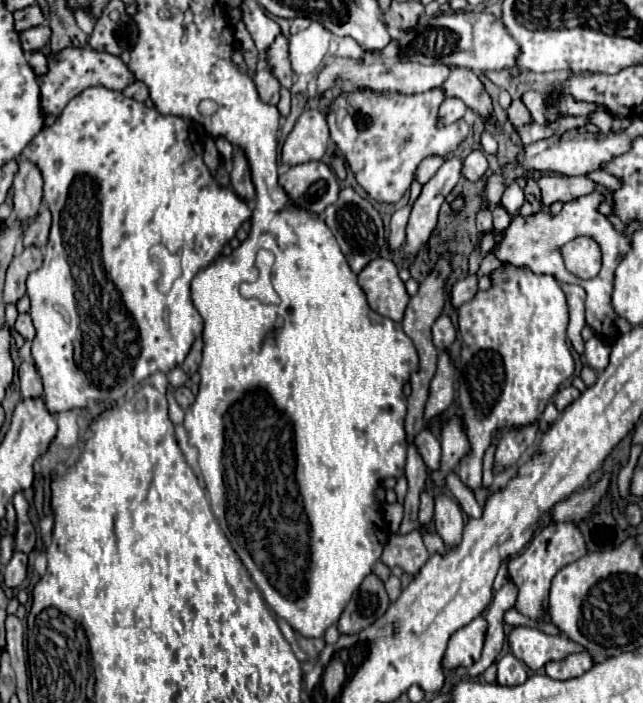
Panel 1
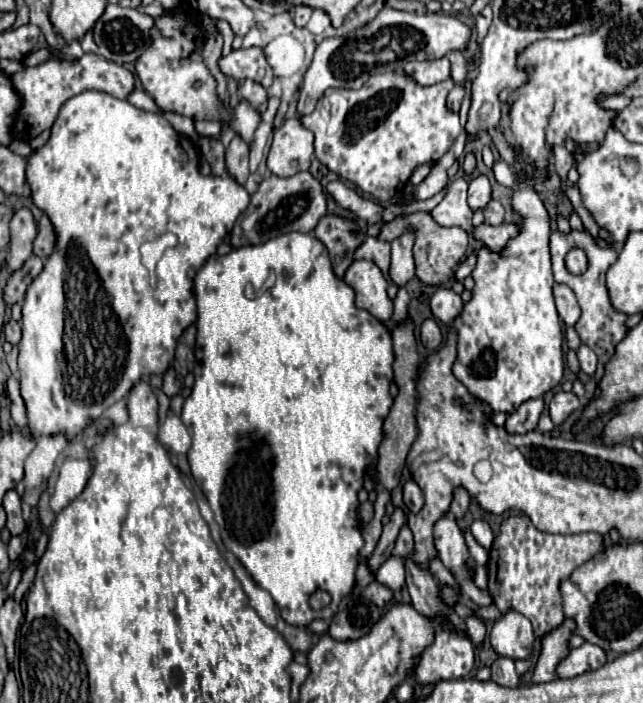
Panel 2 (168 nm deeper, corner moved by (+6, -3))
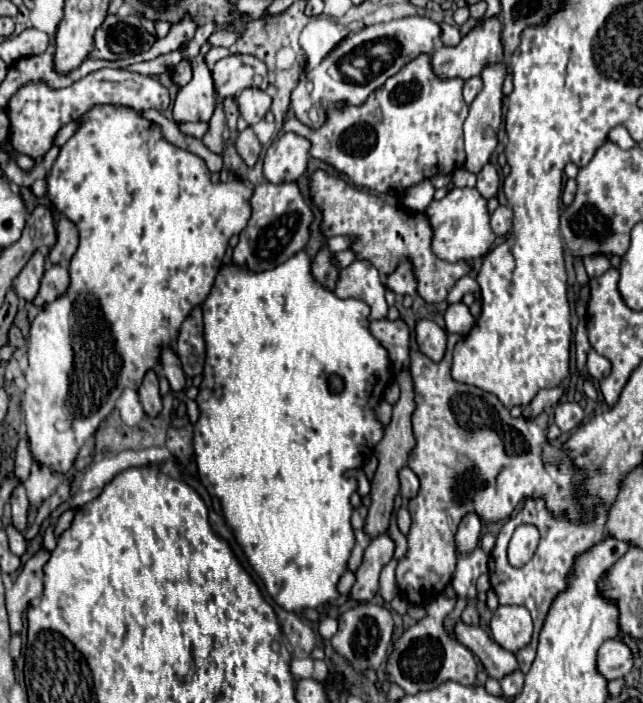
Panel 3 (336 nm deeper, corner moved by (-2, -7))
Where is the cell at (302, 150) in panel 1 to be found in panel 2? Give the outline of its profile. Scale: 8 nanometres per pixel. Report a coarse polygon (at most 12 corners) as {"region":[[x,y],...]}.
{"region":[[298,117],[274,133],[266,167],[292,177],[310,167],[314,135]]}

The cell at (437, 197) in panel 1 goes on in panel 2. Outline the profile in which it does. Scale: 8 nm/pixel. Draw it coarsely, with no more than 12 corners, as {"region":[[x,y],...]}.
{"region":[[406,233],[394,239],[390,279],[404,287],[414,277],[412,243]]}

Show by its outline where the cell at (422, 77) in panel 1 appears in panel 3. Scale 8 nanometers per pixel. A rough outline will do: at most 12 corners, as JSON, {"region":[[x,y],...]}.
{"region":[[500,21],[430,55],[440,79],[470,79],[502,59]]}

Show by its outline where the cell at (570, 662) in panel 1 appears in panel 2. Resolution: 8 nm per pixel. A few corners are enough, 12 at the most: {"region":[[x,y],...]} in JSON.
{"region":[[592,643],[572,649],[560,663],[558,677],[596,671],[608,657]]}

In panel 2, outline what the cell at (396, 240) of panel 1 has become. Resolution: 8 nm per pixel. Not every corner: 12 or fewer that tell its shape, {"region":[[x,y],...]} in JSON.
{"region":[[368,237],[354,259],[374,261],[384,275],[390,267],[390,245]]}

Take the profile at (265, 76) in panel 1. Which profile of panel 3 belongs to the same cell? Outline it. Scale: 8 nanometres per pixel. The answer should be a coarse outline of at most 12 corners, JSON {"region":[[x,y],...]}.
{"region":[[244,89],[236,101],[250,125],[272,105],[262,89]]}

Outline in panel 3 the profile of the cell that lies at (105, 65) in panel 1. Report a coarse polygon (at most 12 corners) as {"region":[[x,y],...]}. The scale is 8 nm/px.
{"region":[[100,69],[64,89],[20,87],[8,139],[38,159],[62,125],[102,103],[164,111],[168,91],[128,69]]}

